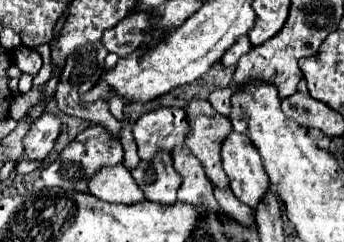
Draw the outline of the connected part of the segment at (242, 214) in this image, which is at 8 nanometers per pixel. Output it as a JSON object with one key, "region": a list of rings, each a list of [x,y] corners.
{"region":[[[214,188],[214,196],[216,196],[216,200],[226,216],[234,218],[242,226],[254,224],[254,210],[242,202],[238,202],[238,198],[232,194],[230,188]]]}

